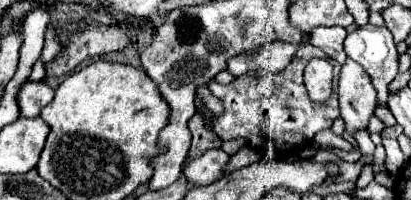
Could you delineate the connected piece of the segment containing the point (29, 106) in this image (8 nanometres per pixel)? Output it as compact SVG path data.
M26 82L18 92L18 106L24 118L38 118L42 108L52 102L54 90L46 82Z

